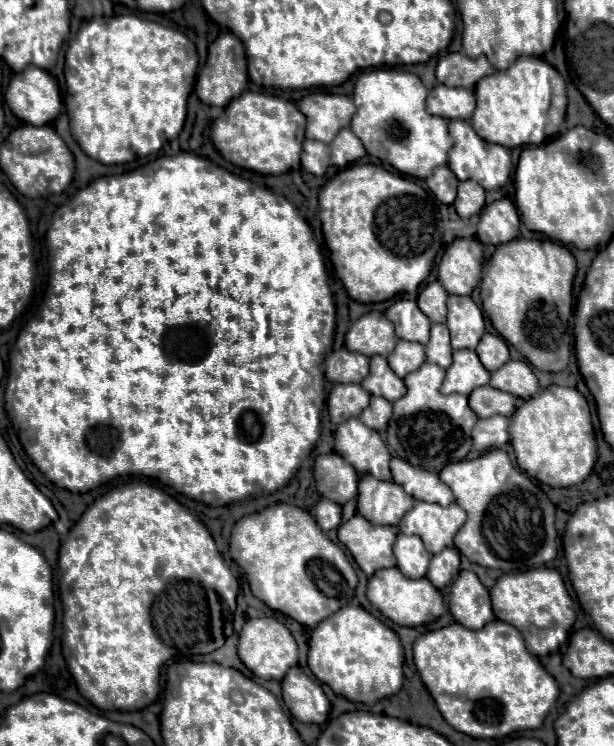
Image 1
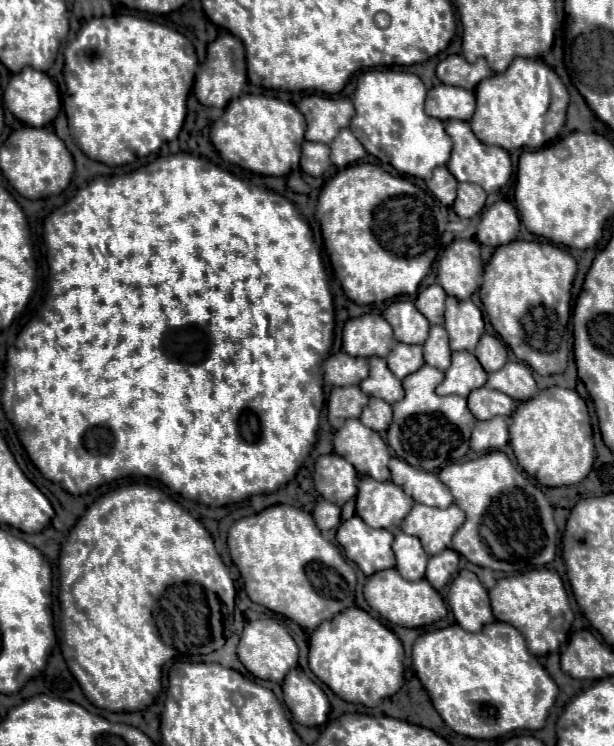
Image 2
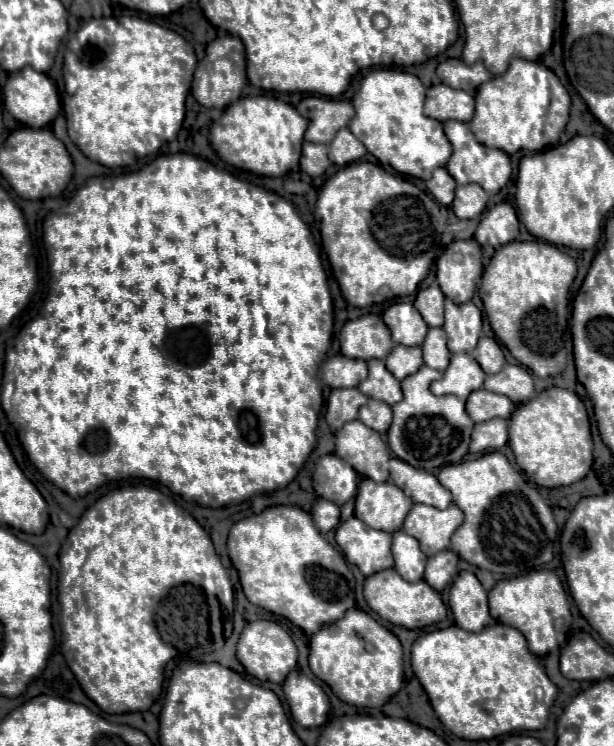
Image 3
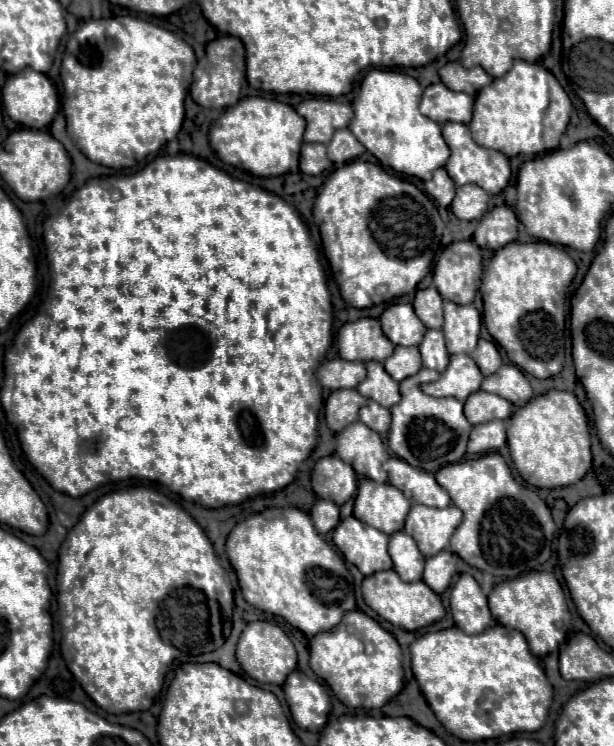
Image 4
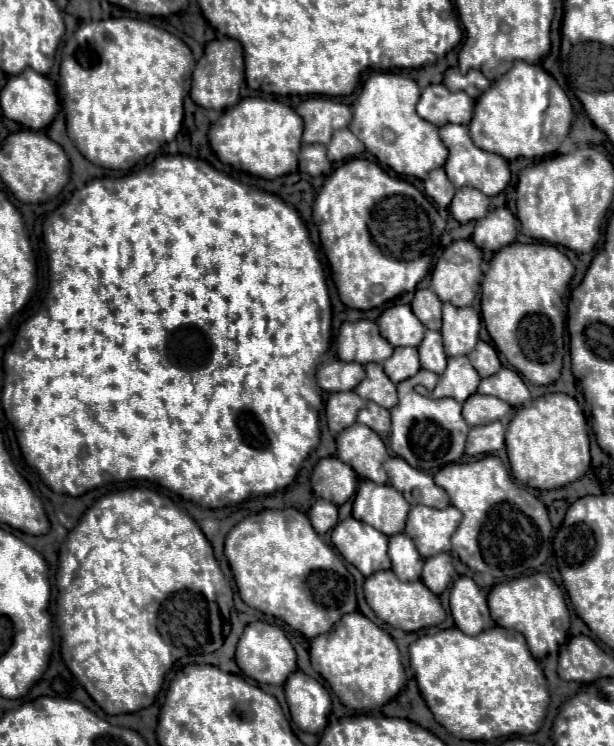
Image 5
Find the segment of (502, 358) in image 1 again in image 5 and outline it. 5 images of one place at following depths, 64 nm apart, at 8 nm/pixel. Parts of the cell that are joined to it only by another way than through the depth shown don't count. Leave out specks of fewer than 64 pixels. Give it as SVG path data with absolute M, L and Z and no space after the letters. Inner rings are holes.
M478 342L476 348L468 354L472 366L478 370L480 378L488 378L492 374L496 374L500 370L500 360L498 360L498 352L494 350L494 346L486 344L486 342Z

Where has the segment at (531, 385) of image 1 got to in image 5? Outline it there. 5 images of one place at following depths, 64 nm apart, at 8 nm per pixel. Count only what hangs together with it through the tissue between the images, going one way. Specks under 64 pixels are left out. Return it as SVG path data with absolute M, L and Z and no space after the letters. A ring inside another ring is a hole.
M500 368L500 372L496 372L496 376L484 378L478 386L478 392L496 396L496 398L508 402L512 408L520 408L526 402L530 402L530 398L532 398L526 388L526 382L512 368Z

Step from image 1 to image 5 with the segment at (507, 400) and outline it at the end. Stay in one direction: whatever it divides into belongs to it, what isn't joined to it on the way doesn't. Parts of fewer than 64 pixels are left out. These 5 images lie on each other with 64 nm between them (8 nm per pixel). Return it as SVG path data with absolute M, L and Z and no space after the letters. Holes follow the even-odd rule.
M472 394L462 406L462 416L468 422L468 426L480 426L492 420L504 420L508 418L510 412L512 408L504 404L504 400L484 394Z

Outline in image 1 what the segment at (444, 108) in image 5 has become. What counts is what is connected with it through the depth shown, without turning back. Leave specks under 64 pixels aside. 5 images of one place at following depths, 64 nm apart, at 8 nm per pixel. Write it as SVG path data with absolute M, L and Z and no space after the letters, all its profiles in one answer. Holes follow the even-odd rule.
M444 84L434 86L426 98L426 110L444 120L462 118L468 120L476 108L476 98L472 90L450 88Z

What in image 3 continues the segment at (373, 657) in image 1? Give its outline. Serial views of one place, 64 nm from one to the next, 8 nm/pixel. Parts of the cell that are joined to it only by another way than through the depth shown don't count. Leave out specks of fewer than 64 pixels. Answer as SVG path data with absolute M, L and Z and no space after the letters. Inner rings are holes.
M352 608L344 614L342 620L320 628L310 638L310 670L320 680L324 680L342 702L352 706L378 708L384 706L402 688L402 644L390 630L378 624L372 616L358 608Z

